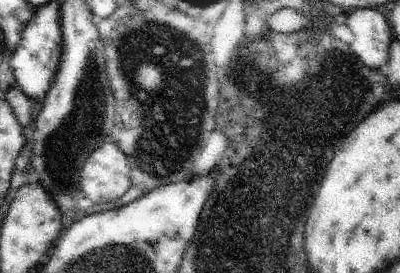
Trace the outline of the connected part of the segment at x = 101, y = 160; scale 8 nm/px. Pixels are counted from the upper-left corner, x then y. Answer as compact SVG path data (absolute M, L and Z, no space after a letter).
M104 142L84 162L80 189L93 204L111 205L127 193L131 185L126 156L113 142Z

